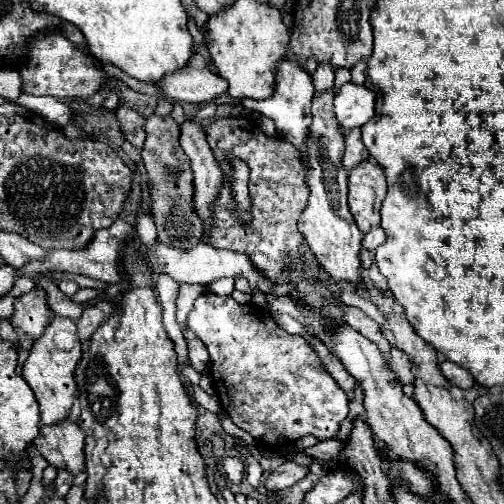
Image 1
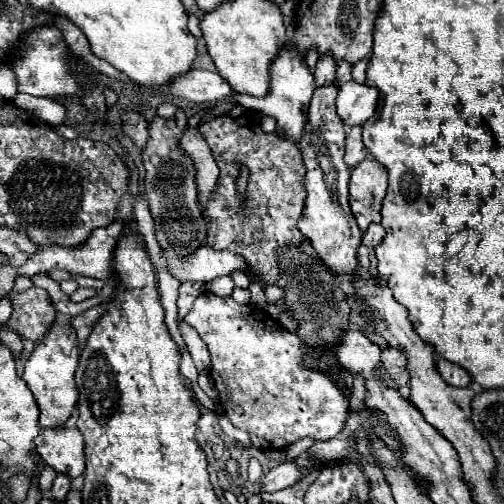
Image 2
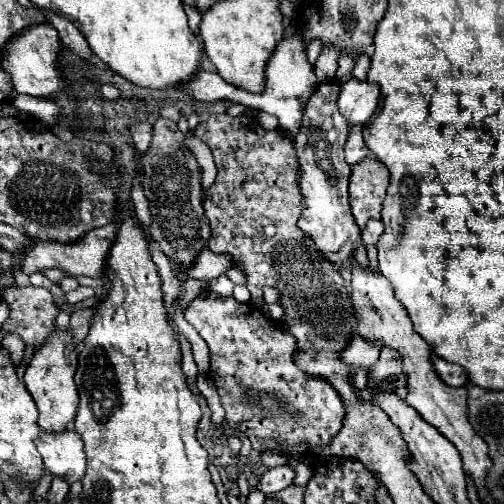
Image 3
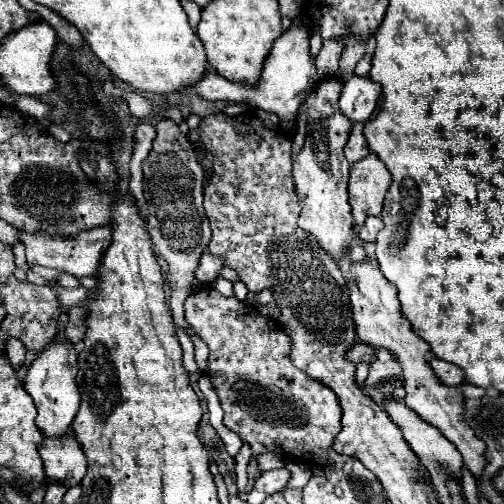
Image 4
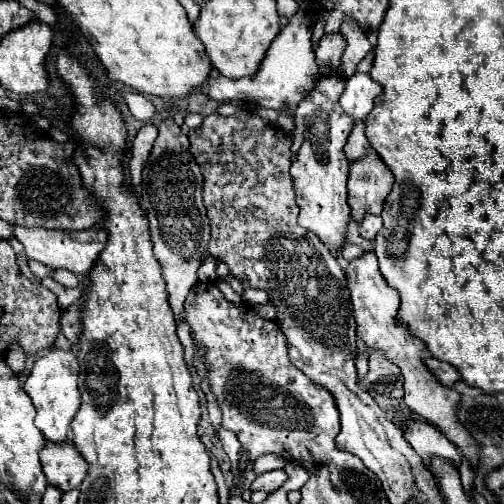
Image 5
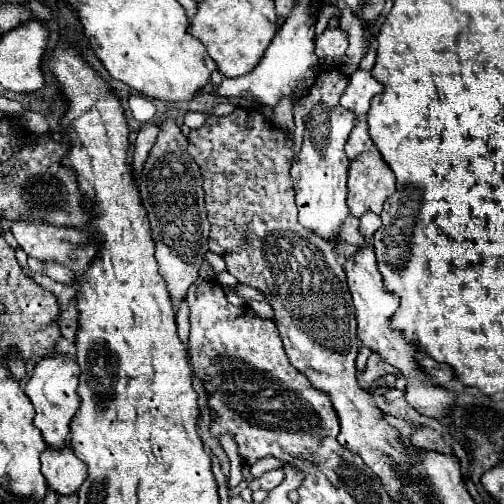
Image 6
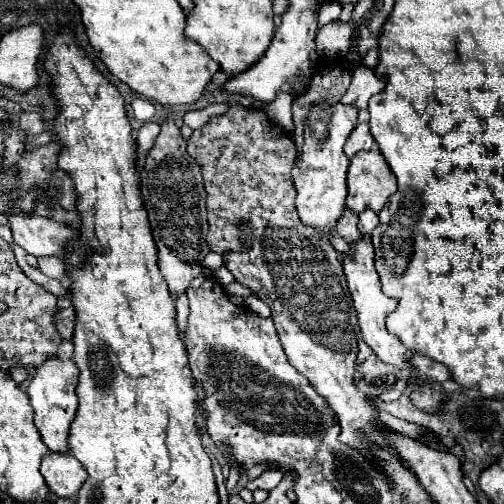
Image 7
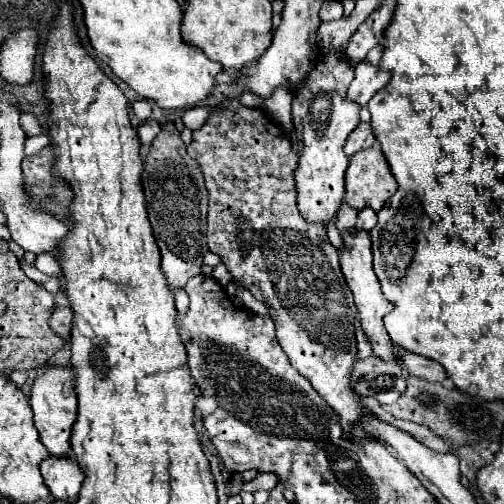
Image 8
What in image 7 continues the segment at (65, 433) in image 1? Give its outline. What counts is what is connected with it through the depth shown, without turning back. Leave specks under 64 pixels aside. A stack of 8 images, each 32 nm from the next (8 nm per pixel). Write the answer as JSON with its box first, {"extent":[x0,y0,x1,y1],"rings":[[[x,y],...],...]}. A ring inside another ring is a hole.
{"extent":[40,454,86,498],"rings":[[[48,454],[42,458],[40,472],[58,498],[74,498],[86,480],[86,470],[72,454]]]}

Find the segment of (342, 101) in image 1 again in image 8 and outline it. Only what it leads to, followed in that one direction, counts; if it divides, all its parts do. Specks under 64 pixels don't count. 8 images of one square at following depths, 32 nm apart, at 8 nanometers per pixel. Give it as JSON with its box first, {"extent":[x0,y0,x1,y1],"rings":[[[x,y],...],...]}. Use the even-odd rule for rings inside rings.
{"extent":[348,62,390,106],"rings":[[[358,62],[356,64],[356,76],[352,84],[348,86],[348,100],[354,100],[362,106],[368,104],[368,100],[388,84],[390,72],[380,70],[378,66],[370,62]]]}

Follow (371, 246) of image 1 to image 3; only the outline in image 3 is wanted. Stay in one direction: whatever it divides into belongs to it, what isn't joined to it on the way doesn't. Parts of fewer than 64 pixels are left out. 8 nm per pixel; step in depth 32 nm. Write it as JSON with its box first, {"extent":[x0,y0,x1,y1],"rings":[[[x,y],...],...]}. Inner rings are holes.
{"extent":[360,218,384,244],"rings":[[[372,218],[372,220],[366,224],[366,228],[362,228],[360,238],[362,238],[364,244],[376,244],[378,238],[380,238],[380,234],[382,234],[382,230],[384,230],[382,220],[374,220],[374,218]]]}

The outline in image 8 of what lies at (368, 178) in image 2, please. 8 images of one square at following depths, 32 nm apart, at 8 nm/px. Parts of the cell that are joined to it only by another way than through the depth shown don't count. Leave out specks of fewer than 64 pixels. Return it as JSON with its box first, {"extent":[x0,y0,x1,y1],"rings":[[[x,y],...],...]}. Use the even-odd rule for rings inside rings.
{"extent":[346,146,396,212],"rings":[[[378,146],[360,150],[350,158],[346,170],[346,204],[356,210],[370,206],[378,212],[394,192],[396,180]]]}

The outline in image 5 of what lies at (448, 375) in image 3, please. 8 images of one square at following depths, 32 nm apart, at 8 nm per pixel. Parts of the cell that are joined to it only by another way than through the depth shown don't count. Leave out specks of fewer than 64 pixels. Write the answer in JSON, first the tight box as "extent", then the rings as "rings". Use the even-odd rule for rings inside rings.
{"extent":[424,356,460,386],"rings":[[[426,356],[426,358],[424,358],[424,364],[428,366],[428,370],[434,374],[434,378],[436,378],[442,386],[452,386],[452,384],[460,378],[460,374],[456,372],[456,368],[452,368],[452,366],[446,364],[446,362],[438,362],[438,360]]]}

